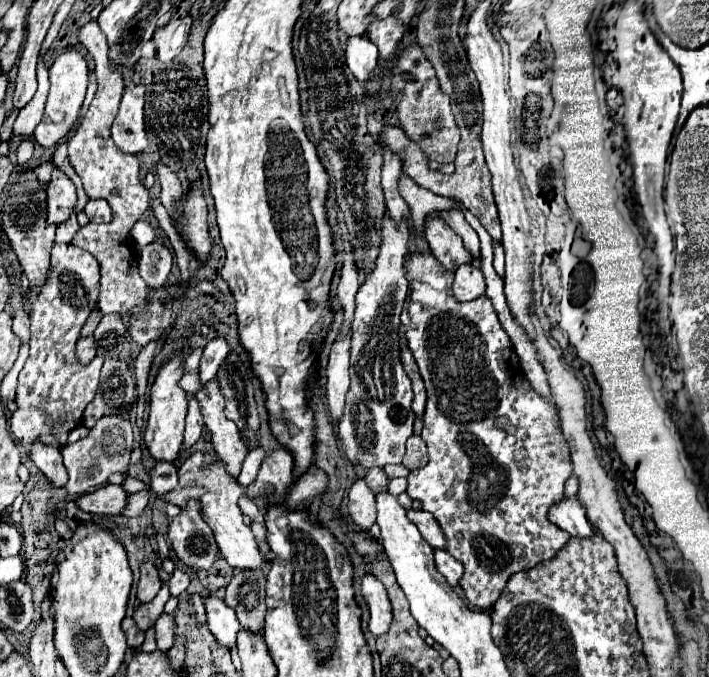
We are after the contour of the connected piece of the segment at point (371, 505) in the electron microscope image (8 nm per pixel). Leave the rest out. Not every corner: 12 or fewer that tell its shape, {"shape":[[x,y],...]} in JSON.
{"shape":[[362,479],[348,493],[348,511],[358,527],[376,523],[374,493]]}

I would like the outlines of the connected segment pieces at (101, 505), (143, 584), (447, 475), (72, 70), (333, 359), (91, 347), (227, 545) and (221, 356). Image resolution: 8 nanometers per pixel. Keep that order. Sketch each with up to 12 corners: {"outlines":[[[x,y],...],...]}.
{"outlines":[[[102,485],[78,497],[86,513],[120,515],[126,505],[122,485]],[[150,561],[140,565],[140,603],[158,595],[162,581],[158,567]],[[420,255],[402,327],[428,391],[410,471],[490,609],[570,535],[550,523],[570,451],[488,297]],[[68,49],[50,67],[38,145],[76,129],[88,87],[86,59]],[[340,335],[326,369],[326,399],[334,419],[344,411],[350,339]],[[80,337],[76,355],[88,363],[96,355],[94,337]],[[196,451],[164,501],[204,499],[204,521],[232,567],[262,569],[224,463]],[[222,337],[204,347],[200,383],[208,383],[218,373],[228,355],[228,343]]]}

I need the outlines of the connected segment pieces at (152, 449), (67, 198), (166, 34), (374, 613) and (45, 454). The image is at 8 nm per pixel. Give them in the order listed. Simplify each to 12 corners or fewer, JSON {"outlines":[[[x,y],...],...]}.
{"outlines":[[[184,357],[162,365],[144,443],[154,463],[182,449],[188,395],[178,387]],[[60,171],[48,183],[48,223],[62,223],[76,205],[76,187]],[[172,17],[154,33],[156,57],[172,61],[186,45],[192,17]],[[368,573],[362,595],[370,607],[370,633],[386,635],[392,605],[386,587]],[[32,447],[32,461],[54,487],[68,483],[56,447]]]}

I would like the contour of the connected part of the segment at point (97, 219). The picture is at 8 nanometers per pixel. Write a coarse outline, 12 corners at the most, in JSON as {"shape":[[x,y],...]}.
{"shape":[[104,199],[88,201],[84,213],[92,223],[110,223],[112,209]]}

